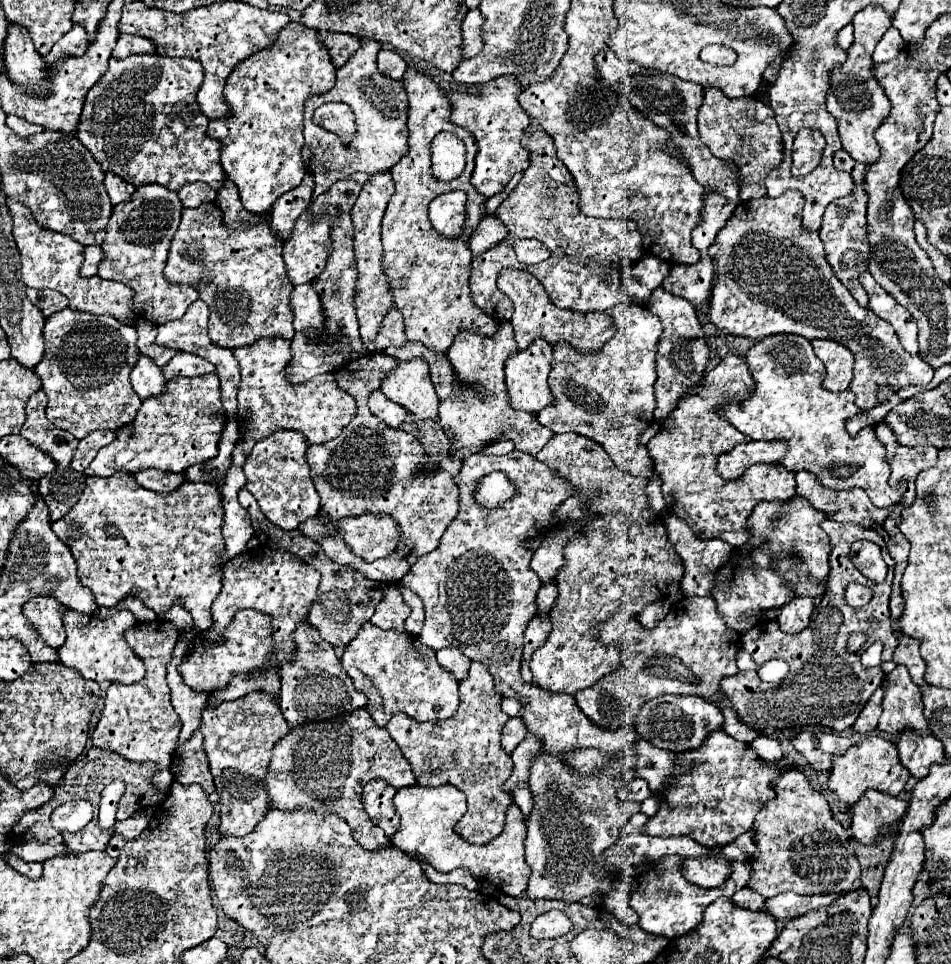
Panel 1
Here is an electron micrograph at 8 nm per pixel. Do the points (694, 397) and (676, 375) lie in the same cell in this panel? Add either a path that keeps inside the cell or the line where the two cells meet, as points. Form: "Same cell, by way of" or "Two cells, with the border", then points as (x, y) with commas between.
Two cells, with the border (660, 423), (669, 416), (672, 409), (676, 408), (680, 397), (683, 397), (689, 388), (699, 385), (703, 374), (706, 372)

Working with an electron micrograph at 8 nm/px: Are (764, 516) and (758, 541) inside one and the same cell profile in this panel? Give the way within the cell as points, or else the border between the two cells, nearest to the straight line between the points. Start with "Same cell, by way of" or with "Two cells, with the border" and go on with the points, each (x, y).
Same cell, by way of (760, 529)

